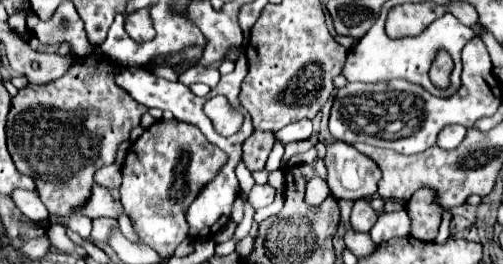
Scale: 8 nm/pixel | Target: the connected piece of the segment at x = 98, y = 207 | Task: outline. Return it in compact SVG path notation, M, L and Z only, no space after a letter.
M95 185L91 197L89 197L87 205L81 209L81 213L91 217L91 219L95 219L95 217L113 217L113 219L117 219L119 215L125 213L125 209L119 201L115 201L111 197L111 193L105 187Z

